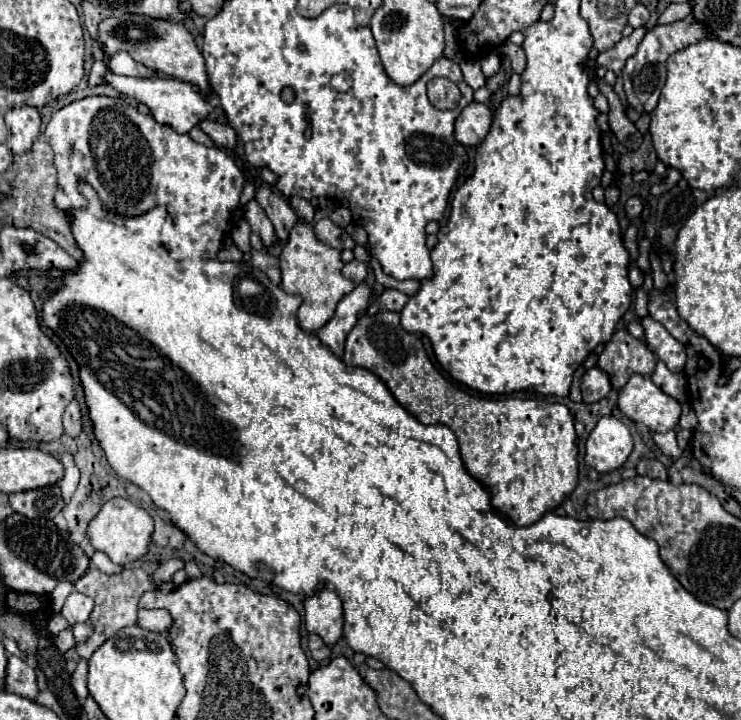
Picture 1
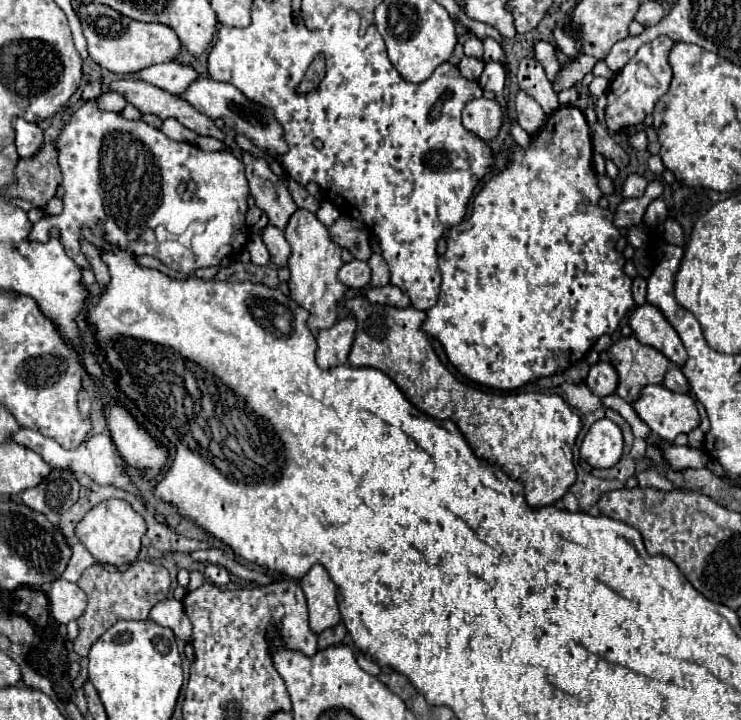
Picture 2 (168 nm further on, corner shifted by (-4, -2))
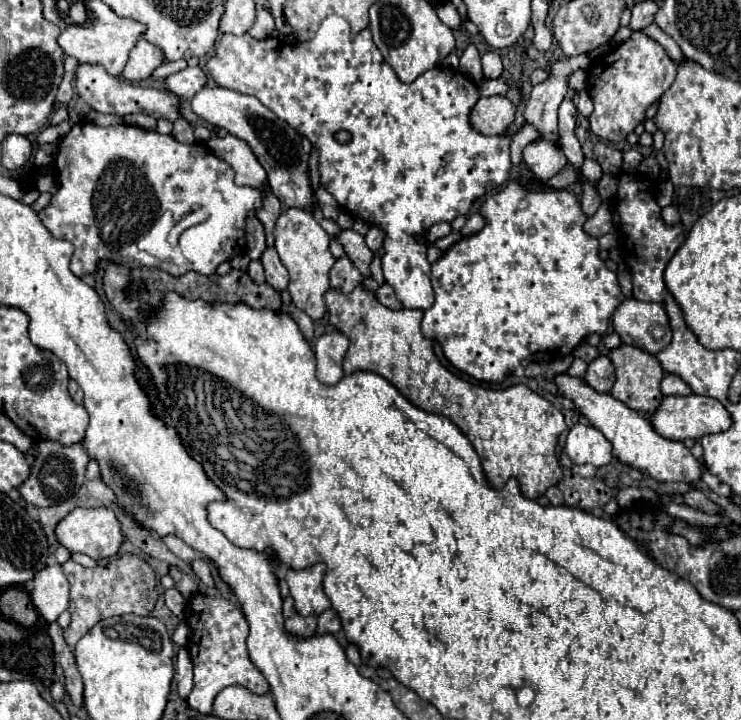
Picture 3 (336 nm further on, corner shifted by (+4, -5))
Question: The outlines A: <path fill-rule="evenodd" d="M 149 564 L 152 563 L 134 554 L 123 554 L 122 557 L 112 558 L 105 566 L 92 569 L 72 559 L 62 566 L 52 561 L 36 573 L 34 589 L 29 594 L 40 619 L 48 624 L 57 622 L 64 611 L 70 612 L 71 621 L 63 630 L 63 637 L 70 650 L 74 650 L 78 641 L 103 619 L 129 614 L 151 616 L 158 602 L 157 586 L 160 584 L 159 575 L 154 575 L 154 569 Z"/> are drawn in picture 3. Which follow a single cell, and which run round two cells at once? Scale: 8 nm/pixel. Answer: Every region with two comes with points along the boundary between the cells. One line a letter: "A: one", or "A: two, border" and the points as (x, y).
A: two, border (61, 566), (63, 575), (69, 585), (69, 606), (67, 609)

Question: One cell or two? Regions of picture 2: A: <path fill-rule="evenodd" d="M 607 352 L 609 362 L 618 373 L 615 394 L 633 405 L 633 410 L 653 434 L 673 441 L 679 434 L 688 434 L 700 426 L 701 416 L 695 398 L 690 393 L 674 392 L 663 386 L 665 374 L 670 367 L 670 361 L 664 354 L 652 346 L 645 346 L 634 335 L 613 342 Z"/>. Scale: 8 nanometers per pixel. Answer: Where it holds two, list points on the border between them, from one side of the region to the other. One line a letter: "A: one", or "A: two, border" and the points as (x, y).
A: two, border (662, 384), (646, 385), (640, 391), (633, 404)

